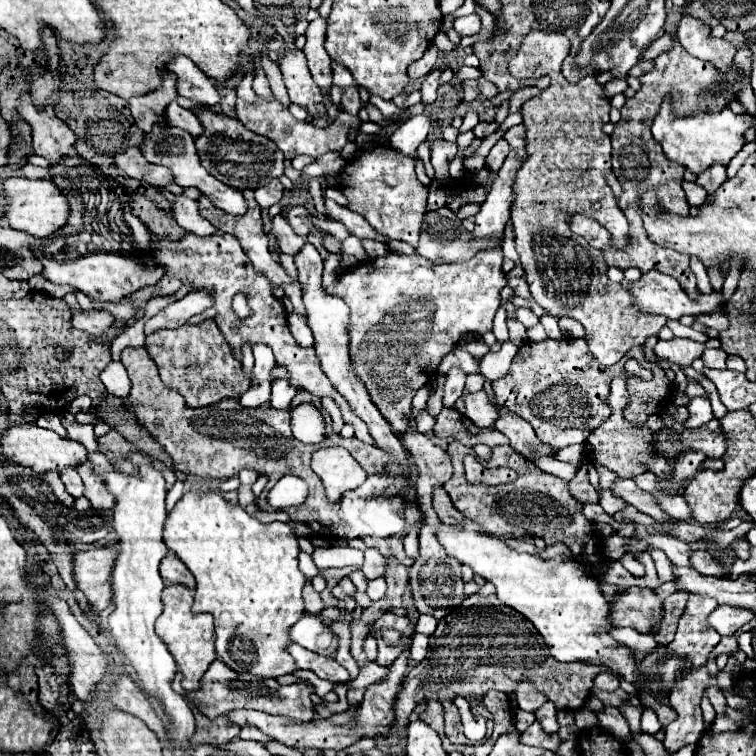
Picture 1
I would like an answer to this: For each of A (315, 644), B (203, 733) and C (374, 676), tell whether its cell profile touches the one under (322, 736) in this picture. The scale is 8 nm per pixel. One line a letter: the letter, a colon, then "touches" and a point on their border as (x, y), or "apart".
A: apart
B: touches (232, 721)
C: touches (382, 681)

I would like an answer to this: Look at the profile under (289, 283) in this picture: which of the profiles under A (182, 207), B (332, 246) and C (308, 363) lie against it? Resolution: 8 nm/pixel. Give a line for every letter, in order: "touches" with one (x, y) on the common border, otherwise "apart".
A: touches (205, 218)
B: apart
C: touches (247, 255)

